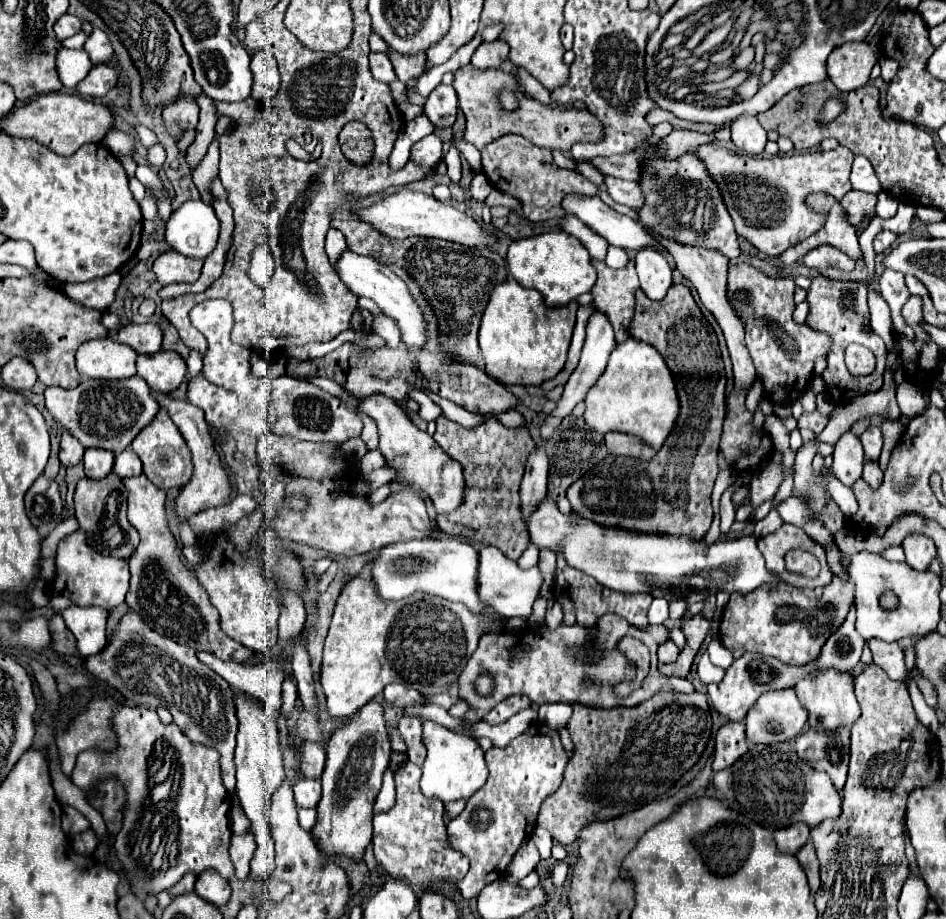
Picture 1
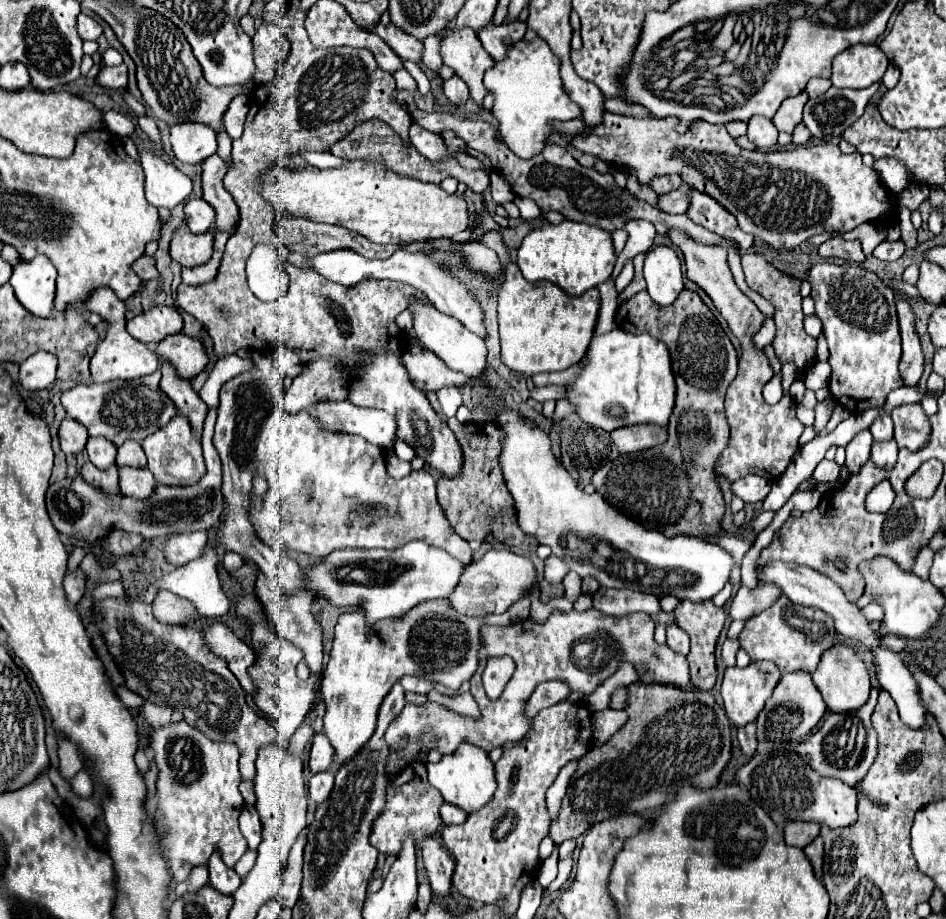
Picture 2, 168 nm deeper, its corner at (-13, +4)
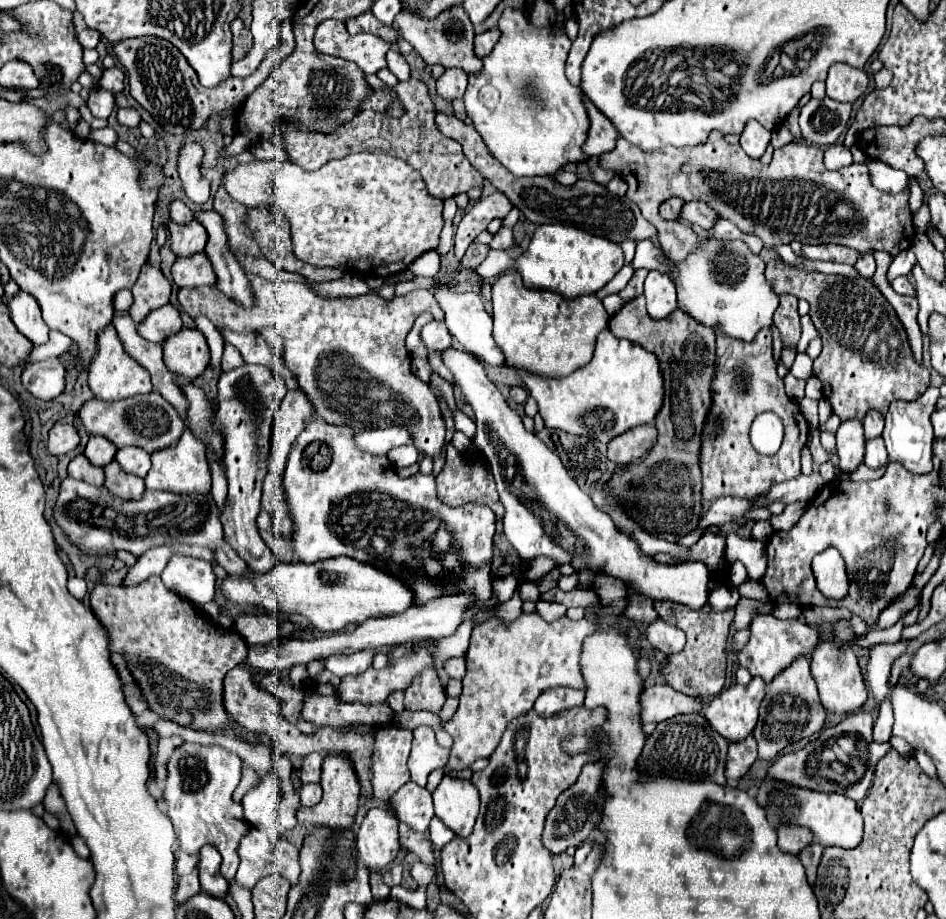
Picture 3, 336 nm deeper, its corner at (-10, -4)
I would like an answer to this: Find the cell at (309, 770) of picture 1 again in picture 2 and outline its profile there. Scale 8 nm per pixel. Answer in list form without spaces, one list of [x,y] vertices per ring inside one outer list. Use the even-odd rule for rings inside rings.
[[[317,734],[313,736],[313,744],[311,744],[311,758],[309,758],[309,770],[313,774],[317,772],[325,772],[331,762],[333,762],[333,746],[329,744],[325,734]]]

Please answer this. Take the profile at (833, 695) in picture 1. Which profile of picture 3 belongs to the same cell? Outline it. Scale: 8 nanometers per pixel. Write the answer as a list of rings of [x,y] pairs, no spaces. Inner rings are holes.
[[[824,640],[814,650],[810,668],[812,668],[812,678],[816,680],[816,686],[818,686],[820,702],[828,712],[852,714],[866,702],[868,692],[866,692],[866,686],[864,686],[864,678],[862,678],[856,654],[850,648],[842,646],[836,640]]]

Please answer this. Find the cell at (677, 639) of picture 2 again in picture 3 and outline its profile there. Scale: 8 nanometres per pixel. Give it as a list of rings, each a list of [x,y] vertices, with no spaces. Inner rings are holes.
[[[656,620],[646,628],[646,638],[652,642],[652,646],[656,650],[664,652],[666,656],[682,652],[684,644],[686,644],[684,632],[666,624],[666,622],[662,622],[662,620]]]

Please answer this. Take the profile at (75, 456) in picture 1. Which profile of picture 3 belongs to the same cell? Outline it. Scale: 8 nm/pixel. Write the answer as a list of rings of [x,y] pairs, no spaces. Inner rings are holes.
[[[54,424],[48,432],[48,454],[62,456],[76,450],[80,444],[78,430],[72,424]]]

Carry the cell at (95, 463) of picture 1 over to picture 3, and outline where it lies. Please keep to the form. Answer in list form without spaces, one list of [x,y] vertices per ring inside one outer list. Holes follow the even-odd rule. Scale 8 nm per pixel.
[[[90,436],[88,444],[86,444],[86,450],[84,450],[84,456],[90,460],[90,464],[104,468],[106,464],[110,464],[114,460],[116,450],[118,448],[114,448],[114,444],[110,444],[106,438]]]

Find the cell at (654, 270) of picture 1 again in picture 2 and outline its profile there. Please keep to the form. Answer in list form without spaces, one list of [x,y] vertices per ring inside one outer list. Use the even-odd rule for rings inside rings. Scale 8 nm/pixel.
[[[657,246],[647,254],[645,280],[647,292],[653,298],[653,302],[661,306],[669,306],[675,302],[675,298],[683,290],[683,274],[681,262],[673,248]]]

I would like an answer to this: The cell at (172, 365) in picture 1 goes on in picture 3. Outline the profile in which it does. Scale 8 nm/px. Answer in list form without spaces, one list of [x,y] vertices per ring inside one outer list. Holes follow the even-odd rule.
[[[180,330],[164,342],[164,364],[184,380],[196,380],[210,362],[210,350],[200,330]]]

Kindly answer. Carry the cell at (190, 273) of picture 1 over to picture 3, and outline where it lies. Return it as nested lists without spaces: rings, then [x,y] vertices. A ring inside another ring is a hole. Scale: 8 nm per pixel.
[[[194,220],[192,224],[184,224],[184,226],[170,222],[168,230],[170,230],[170,250],[178,258],[188,258],[198,252],[204,252],[208,234],[198,220]]]

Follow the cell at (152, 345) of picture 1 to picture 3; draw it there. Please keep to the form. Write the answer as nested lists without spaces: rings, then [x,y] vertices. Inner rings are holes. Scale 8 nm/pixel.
[[[172,304],[152,310],[140,324],[138,334],[150,342],[164,342],[168,336],[176,334],[182,328],[182,320],[178,310]]]

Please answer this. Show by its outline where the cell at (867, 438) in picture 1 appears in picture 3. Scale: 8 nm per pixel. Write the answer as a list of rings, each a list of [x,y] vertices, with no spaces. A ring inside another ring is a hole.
[[[870,412],[862,424],[864,424],[866,440],[878,438],[878,436],[882,436],[882,430],[884,430],[884,416],[880,412]]]

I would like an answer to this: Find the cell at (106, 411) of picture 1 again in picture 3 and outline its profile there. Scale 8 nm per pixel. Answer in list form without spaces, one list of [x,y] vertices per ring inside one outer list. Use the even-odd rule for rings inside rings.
[[[152,390],[150,394],[140,394],[134,398],[124,398],[116,402],[104,402],[104,400],[92,398],[84,402],[84,406],[80,408],[78,420],[82,420],[88,434],[104,436],[116,448],[138,446],[138,448],[144,448],[146,452],[162,450],[174,444],[186,428],[184,420],[178,416],[174,406],[168,404],[156,390]]]

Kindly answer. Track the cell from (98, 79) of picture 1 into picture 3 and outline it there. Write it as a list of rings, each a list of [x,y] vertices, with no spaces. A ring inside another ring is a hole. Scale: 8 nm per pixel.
[[[110,68],[110,70],[104,70],[102,78],[100,78],[100,86],[118,94],[124,90],[124,72],[120,68]]]

